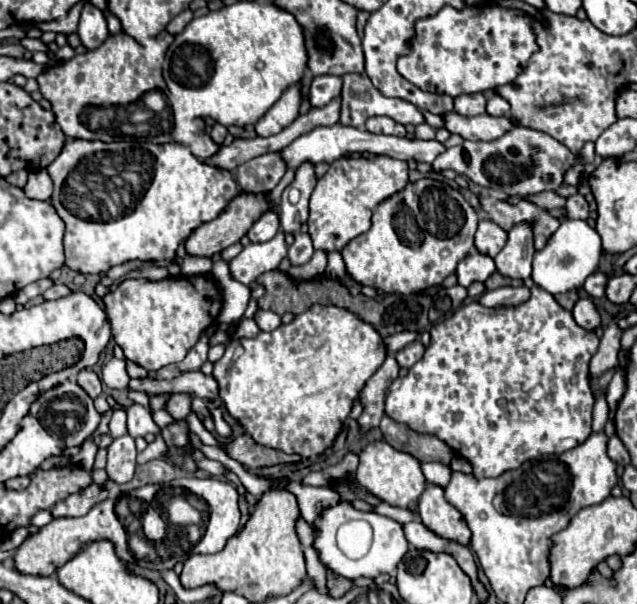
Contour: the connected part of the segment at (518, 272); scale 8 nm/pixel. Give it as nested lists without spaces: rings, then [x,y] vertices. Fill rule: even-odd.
[[[515,226],[509,230],[509,238],[505,248],[493,258],[497,264],[497,272],[507,278],[529,278],[531,276],[531,258],[535,254],[531,242],[531,226]]]

